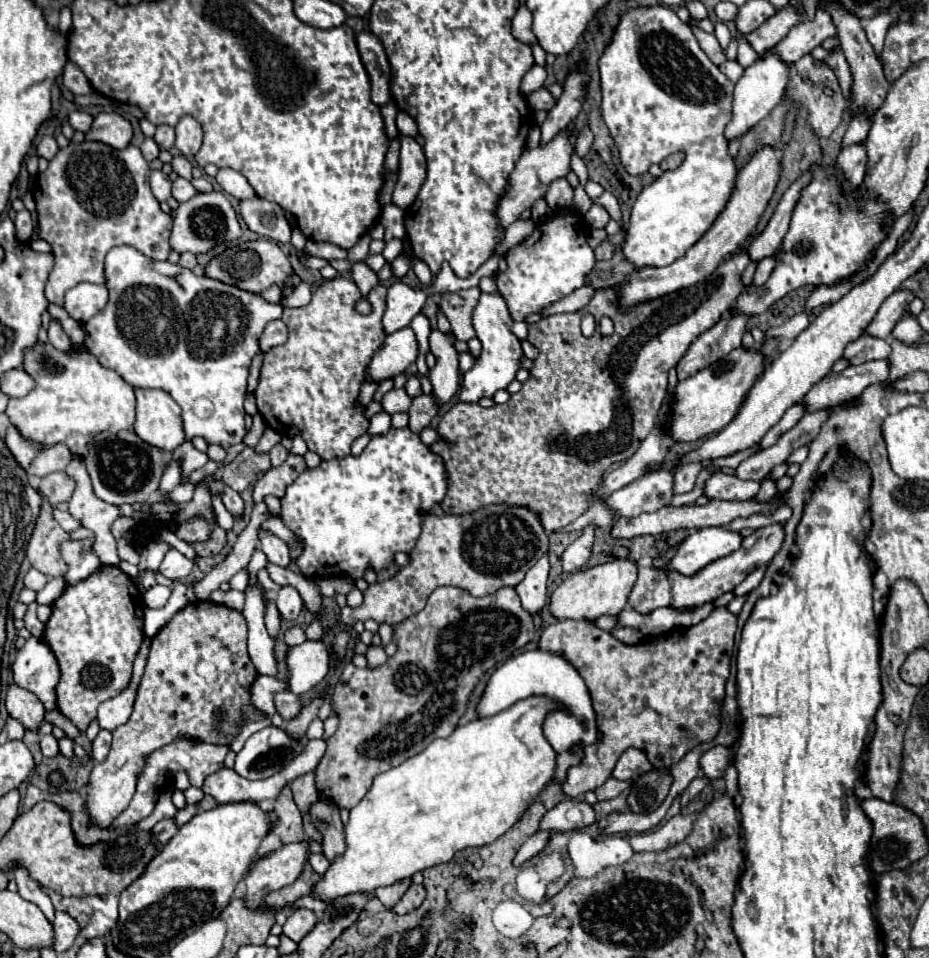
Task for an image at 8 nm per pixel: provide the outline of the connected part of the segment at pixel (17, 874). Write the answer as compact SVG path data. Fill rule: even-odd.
M16 864L16 866L12 868L12 874L14 874L14 880L16 880L16 884L18 884L18 894L20 894L22 898L34 902L34 904L46 914L46 918L52 922L52 920L54 920L54 906L52 906L48 894L40 888L40 884L38 884L38 882L28 874L28 870L26 870L24 866L20 866L20 864Z

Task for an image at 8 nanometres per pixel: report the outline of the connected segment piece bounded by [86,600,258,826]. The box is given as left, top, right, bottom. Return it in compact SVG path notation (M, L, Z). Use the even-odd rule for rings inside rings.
M198 600L188 606L184 606L154 638L152 648L146 664L144 678L138 688L134 712L130 720L124 726L118 726L112 736L112 750L104 762L96 762L94 770L88 778L88 784L92 786L88 792L88 812L92 820L98 826L110 826L132 802L132 794L136 792L136 778L144 770L144 762L148 754L180 740L196 740L196 742L208 742L208 744L232 744L242 726L248 722L242 714L242 706L252 704L250 700L250 688L254 680L258 678L258 670L254 668L248 650L246 650L246 620L244 614L214 604L210 600Z

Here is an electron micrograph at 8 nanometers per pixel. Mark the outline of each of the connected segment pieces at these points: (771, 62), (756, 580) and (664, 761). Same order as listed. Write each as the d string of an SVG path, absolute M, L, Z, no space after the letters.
M772 48L760 54L752 66L744 68L742 78L736 82L736 88L734 88L734 108L732 108L734 116L732 116L732 122L724 130L724 136L728 140L748 132L752 126L764 120L780 104L780 98L784 96L784 90L788 84L788 70L790 70L788 62L780 62L780 58L772 54Z
M764 566L756 568L752 574L748 574L748 578L744 578L744 582L742 582L740 586L736 586L736 588L734 588L734 594L736 594L736 596L740 596L740 594L746 594L746 592L754 590L754 588L762 582L764 574L766 574L766 568L764 568Z
M726 606L714 608L712 614L688 628L688 630L676 630L672 634L666 634L664 638L648 638L640 644L628 646L614 636L610 636L606 630L596 626L596 620L592 622L576 622L576 620L558 620L556 624L548 626L538 642L540 650L552 650L554 654L564 654L572 666L576 666L578 674L584 678L592 706L596 712L596 724L602 732L602 738L594 744L584 748L584 758L580 766L570 766L566 782L562 786L564 794L568 798L576 798L588 790L594 790L602 786L610 776L612 770L620 758L622 752L628 748L642 750L652 766L656 770L670 768L680 758L684 758L686 752L696 748L698 744L712 742L720 730L720 710L722 702L726 698L726 680L730 676L730 656L734 648L734 634L738 628L738 616L732 614Z

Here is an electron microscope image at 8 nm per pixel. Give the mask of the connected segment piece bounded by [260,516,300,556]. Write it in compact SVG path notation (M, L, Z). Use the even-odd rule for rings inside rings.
M270 516L268 520L264 520L262 522L262 526L260 526L260 530L268 530L268 532L272 532L272 534L276 534L278 538L282 538L292 550L290 550L290 554L292 556L298 556L300 554L300 544L296 542L296 536L282 524L282 520L280 518L276 518L276 516Z

